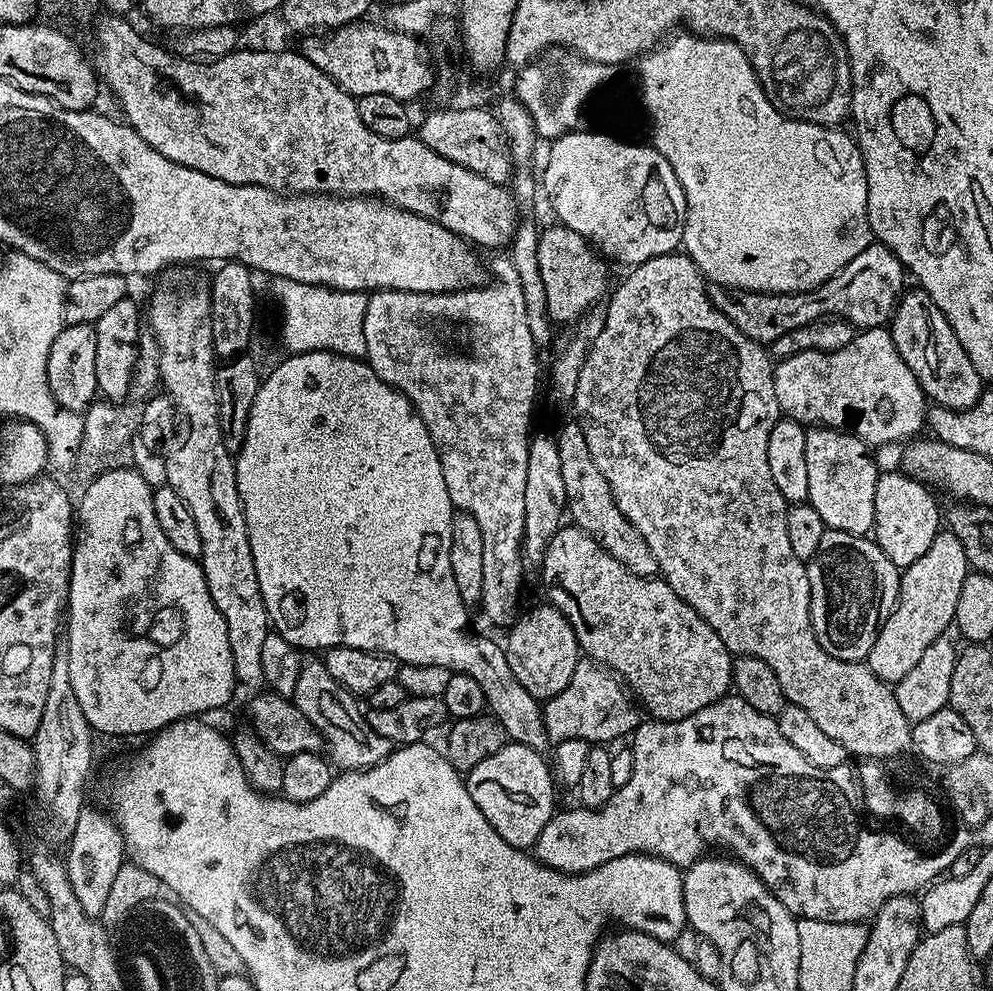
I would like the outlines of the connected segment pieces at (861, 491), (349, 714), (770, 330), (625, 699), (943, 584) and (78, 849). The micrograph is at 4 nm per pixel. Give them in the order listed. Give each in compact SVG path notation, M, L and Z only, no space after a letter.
M812 426L805 431L806 438L806 475L810 482L807 503L822 514L822 522L825 529L833 528L849 532L855 536L863 536L872 532L874 522L874 486L878 482L881 469L876 468L872 461L869 445L858 439L850 430L839 428L826 428L823 426Z
M301 659L298 686L294 686L294 694L290 699L298 706L298 710L302 710L302 714L306 714L306 718L319 732L327 759L337 769L372 768L394 750L390 738L382 738L382 734L374 734L374 730L370 730L365 709L360 709L361 701L346 691L341 684L334 682L330 670L326 670L323 659Z
M869 243L842 270L809 292L741 292L735 288L713 287L710 301L734 327L765 346L782 334L815 320L839 318L857 329L878 328L891 317L898 297L905 287L906 269L884 244Z
M582 658L576 663L572 681L557 696L543 701L544 735L552 742L585 740L589 746L604 746L607 740L627 737L642 722L637 701L630 698L625 685L595 660Z
M941 530L930 542L930 550L918 558L900 574L900 593L892 613L884 619L874 646L866 657L866 663L878 679L895 682L906 678L910 670L921 660L926 646L953 627L958 610L958 594L962 594L962 582L966 582L970 569L966 550L952 532Z
M92 806L84 807L78 814L78 826L74 826L72 839L66 845L66 863L70 874L70 886L74 886L74 895L82 902L82 910L90 917L99 917L110 895L110 886L118 875L118 870L126 863L124 836L111 815Z

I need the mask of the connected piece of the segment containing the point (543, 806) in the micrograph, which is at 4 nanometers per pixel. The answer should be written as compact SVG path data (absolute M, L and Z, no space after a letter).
M509 742L502 750L498 750L498 754L490 754L490 758L478 762L478 766L466 773L466 783L470 798L474 798L474 806L482 810L486 822L490 822L490 826L494 826L494 830L498 830L498 834L515 848L531 849L538 834L542 834L542 826L550 822L558 808L556 788L552 785L554 772L549 761L545 757L544 761L540 754L530 746Z

